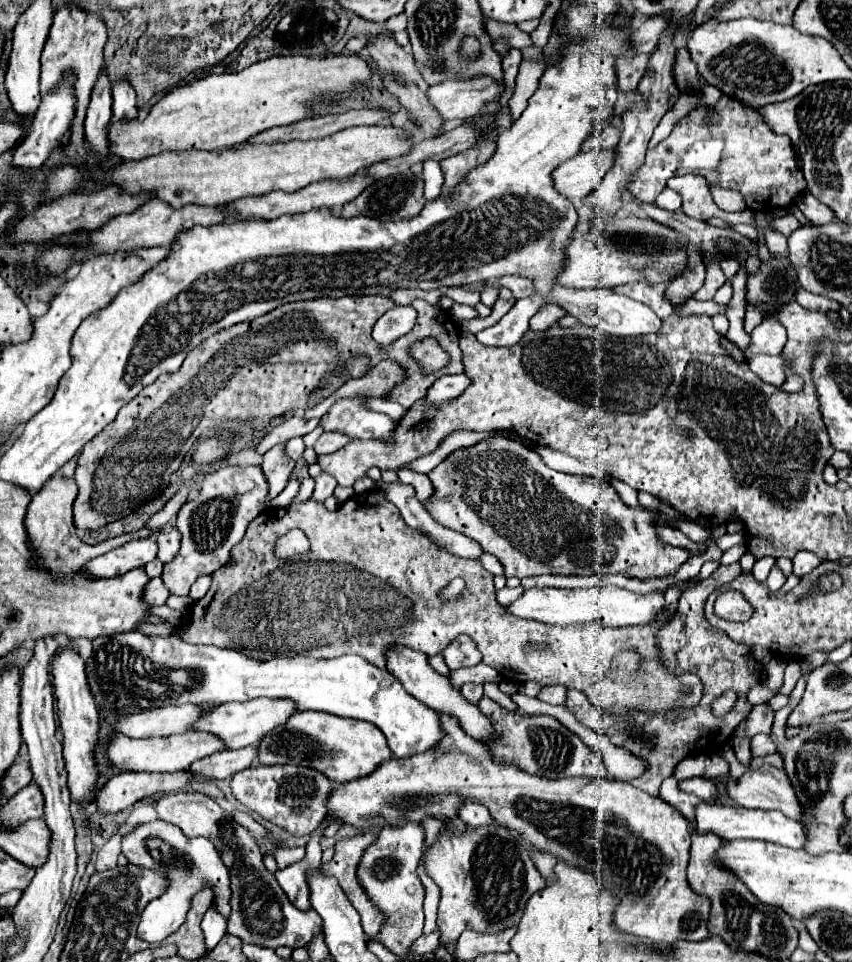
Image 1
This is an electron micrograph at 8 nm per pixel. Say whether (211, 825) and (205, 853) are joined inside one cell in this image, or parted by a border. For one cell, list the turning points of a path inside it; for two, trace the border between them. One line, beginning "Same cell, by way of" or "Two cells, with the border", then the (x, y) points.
Two cells, with the border (158, 819), (176, 825), (188, 837), (205, 837), (214, 844), (221, 860), (228, 867), (229, 876), (231, 877), (231, 913), (227, 918)

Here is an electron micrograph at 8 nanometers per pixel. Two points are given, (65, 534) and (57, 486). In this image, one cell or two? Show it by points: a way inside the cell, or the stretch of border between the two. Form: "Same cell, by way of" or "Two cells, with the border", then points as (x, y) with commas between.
Same cell, by way of (58, 510)

